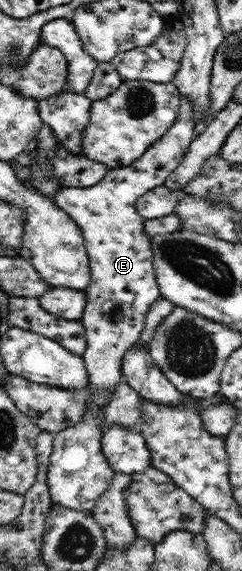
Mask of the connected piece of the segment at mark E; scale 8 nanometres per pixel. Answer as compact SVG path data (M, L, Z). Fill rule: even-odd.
M181 95L177 118L170 130L150 150L145 151L138 161L129 166L108 170L98 183L88 187L66 186L56 195L54 204L72 218L82 230L83 240L89 255L90 283L85 287L87 303L82 315L87 347L82 354L89 384L85 399L85 408L81 418L66 429L53 434L52 451L49 457L47 480L53 502L60 502L66 507L90 510L98 494L107 487L111 475L115 472L102 449L102 429L106 419L106 409L114 397L118 385L123 381L119 372L119 359L128 347L140 339L146 313L153 301L161 296L159 285L151 269L151 251L149 235L146 232L147 219L140 216L136 205L141 195L154 187L161 186L171 179L171 171L183 160L189 146L195 139L197 105L188 95Z

